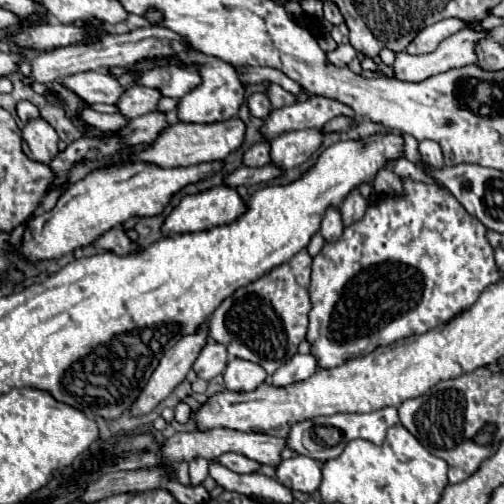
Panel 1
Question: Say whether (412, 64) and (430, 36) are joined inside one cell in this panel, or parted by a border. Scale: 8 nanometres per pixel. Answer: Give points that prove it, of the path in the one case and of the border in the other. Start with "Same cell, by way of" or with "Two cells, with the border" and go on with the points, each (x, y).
Two cells, with the border (407, 50), (411, 55), (432, 53), (445, 39), (452, 37), (461, 29), (469, 28)

